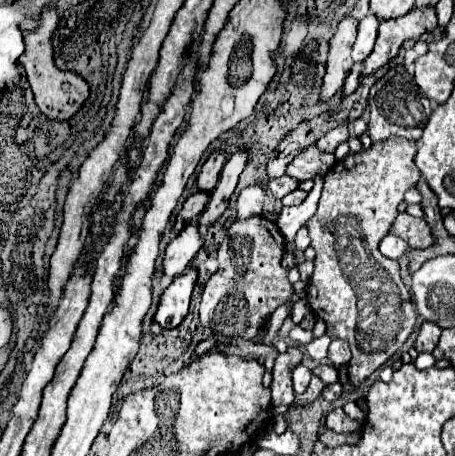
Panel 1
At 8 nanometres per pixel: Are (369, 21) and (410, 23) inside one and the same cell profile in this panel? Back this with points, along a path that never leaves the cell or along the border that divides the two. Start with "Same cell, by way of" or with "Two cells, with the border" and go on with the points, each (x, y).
Two cells, with the border (363, 63), (371, 55), (371, 52), (373, 51), (378, 36), (378, 29), (382, 21)

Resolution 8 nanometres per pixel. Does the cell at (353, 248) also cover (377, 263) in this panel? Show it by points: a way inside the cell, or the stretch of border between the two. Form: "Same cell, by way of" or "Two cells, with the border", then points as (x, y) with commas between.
Same cell, by way of (363, 257)

